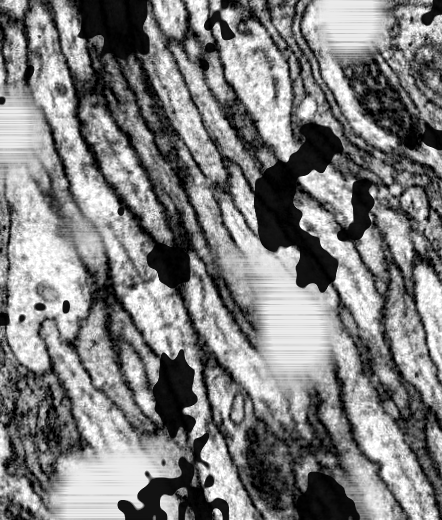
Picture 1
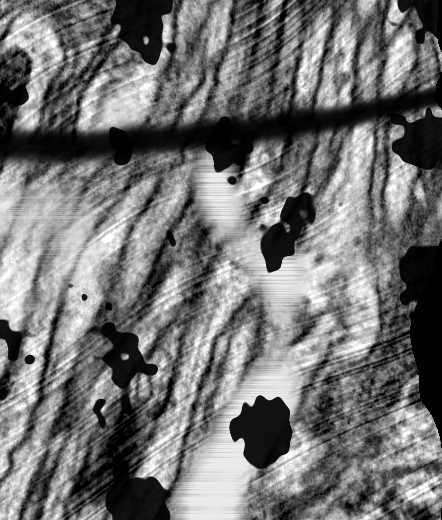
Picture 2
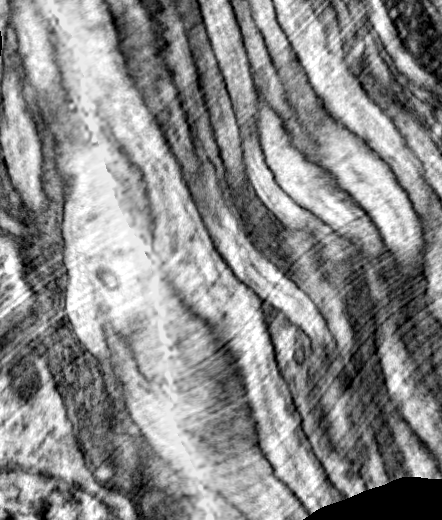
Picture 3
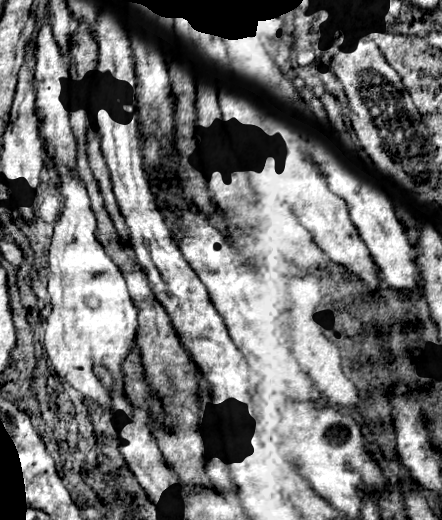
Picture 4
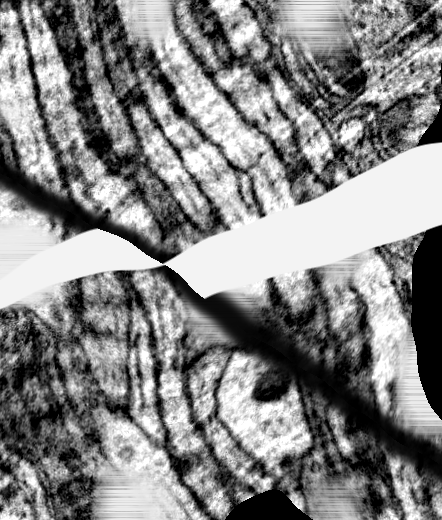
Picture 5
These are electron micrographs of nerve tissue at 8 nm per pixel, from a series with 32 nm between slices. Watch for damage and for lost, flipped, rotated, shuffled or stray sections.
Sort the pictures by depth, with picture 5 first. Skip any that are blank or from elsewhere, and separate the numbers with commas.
5, 4, 3, 1, 2

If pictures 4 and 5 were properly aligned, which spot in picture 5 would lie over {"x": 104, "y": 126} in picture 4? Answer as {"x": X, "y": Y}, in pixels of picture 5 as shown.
{"x": 2, "y": 92}

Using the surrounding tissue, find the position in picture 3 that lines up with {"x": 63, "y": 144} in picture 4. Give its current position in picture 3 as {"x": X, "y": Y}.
{"x": 63, "y": 119}

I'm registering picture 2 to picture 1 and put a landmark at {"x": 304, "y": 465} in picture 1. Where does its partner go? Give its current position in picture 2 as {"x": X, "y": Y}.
{"x": 75, "y": 448}

